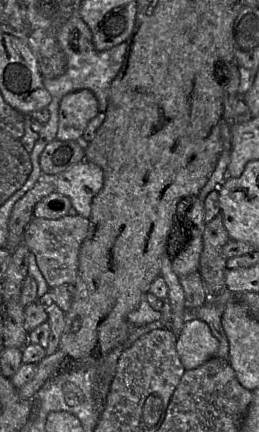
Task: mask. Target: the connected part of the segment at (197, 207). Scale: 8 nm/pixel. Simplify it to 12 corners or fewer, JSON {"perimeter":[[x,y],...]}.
{"perimeter":[[193,197],[196,221],[187,247],[178,254],[169,248],[180,280],[199,272],[203,250],[205,201]]}

